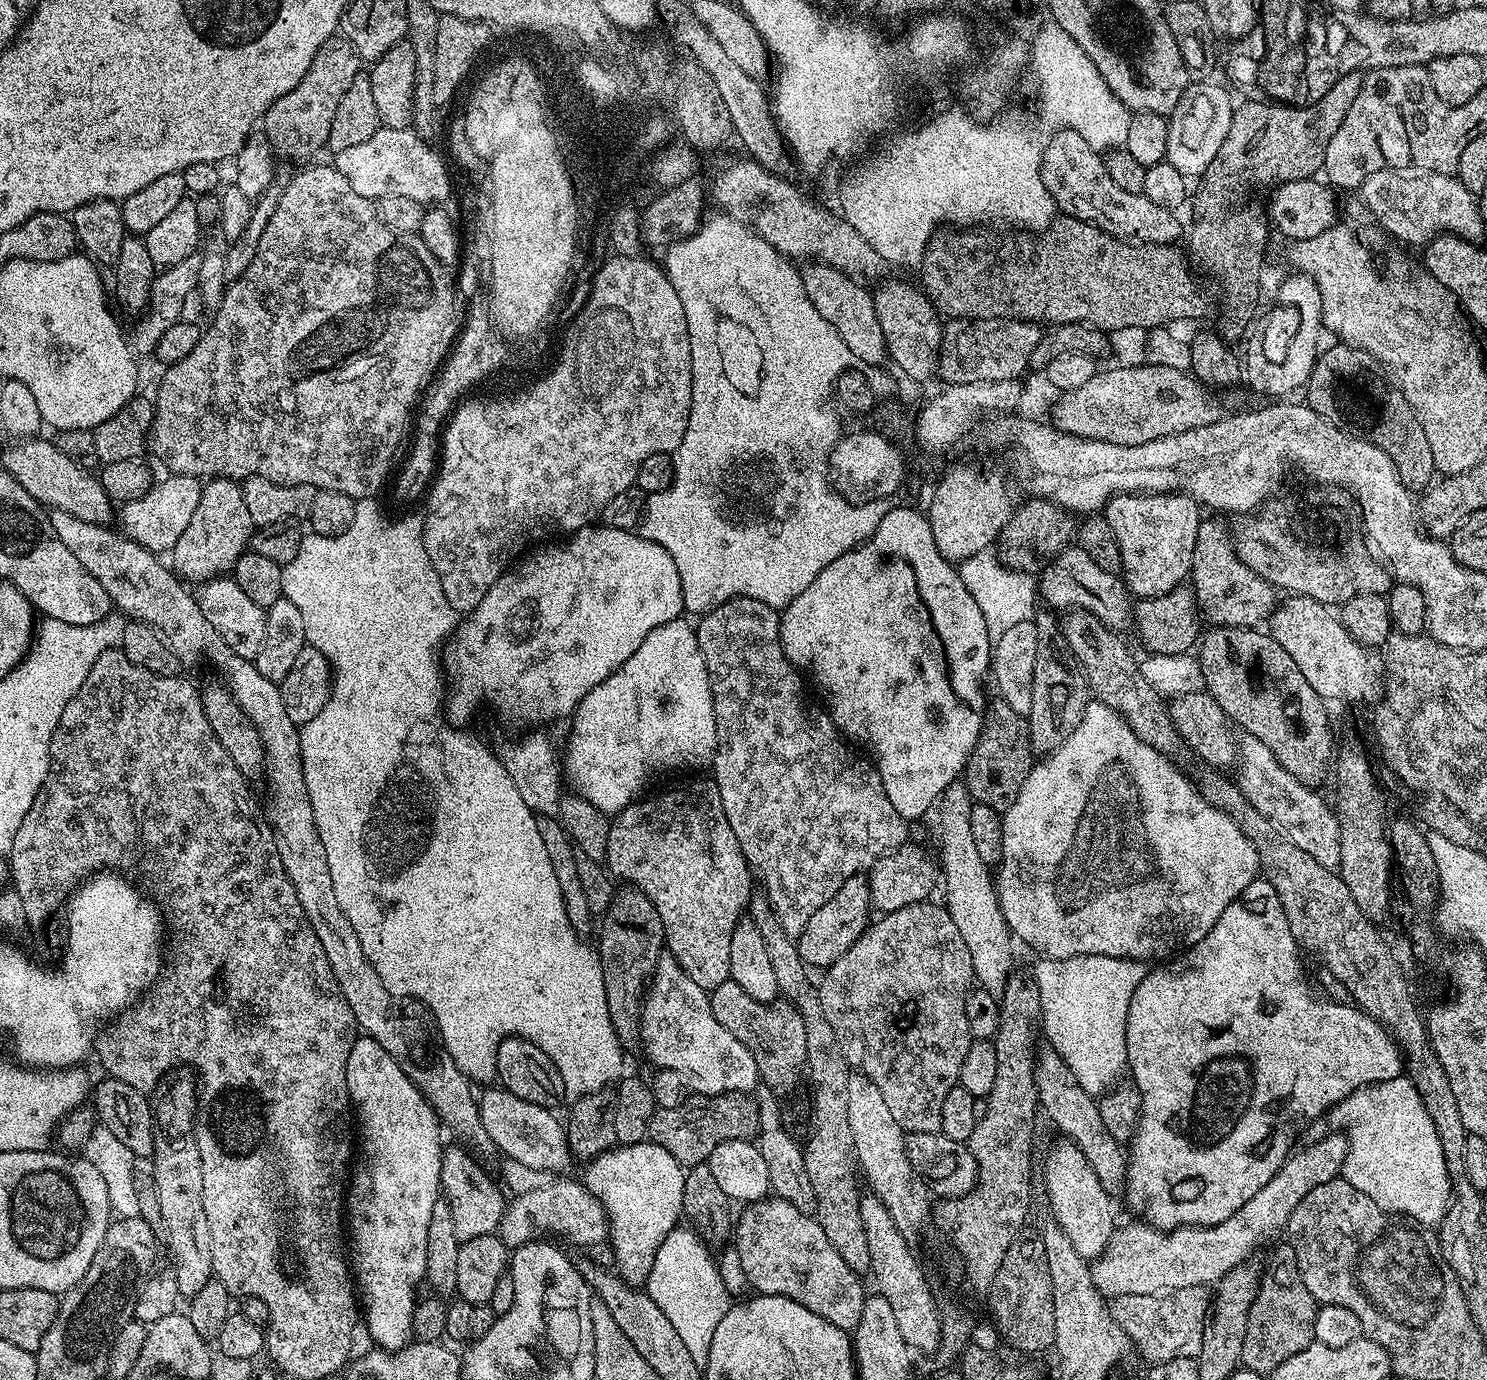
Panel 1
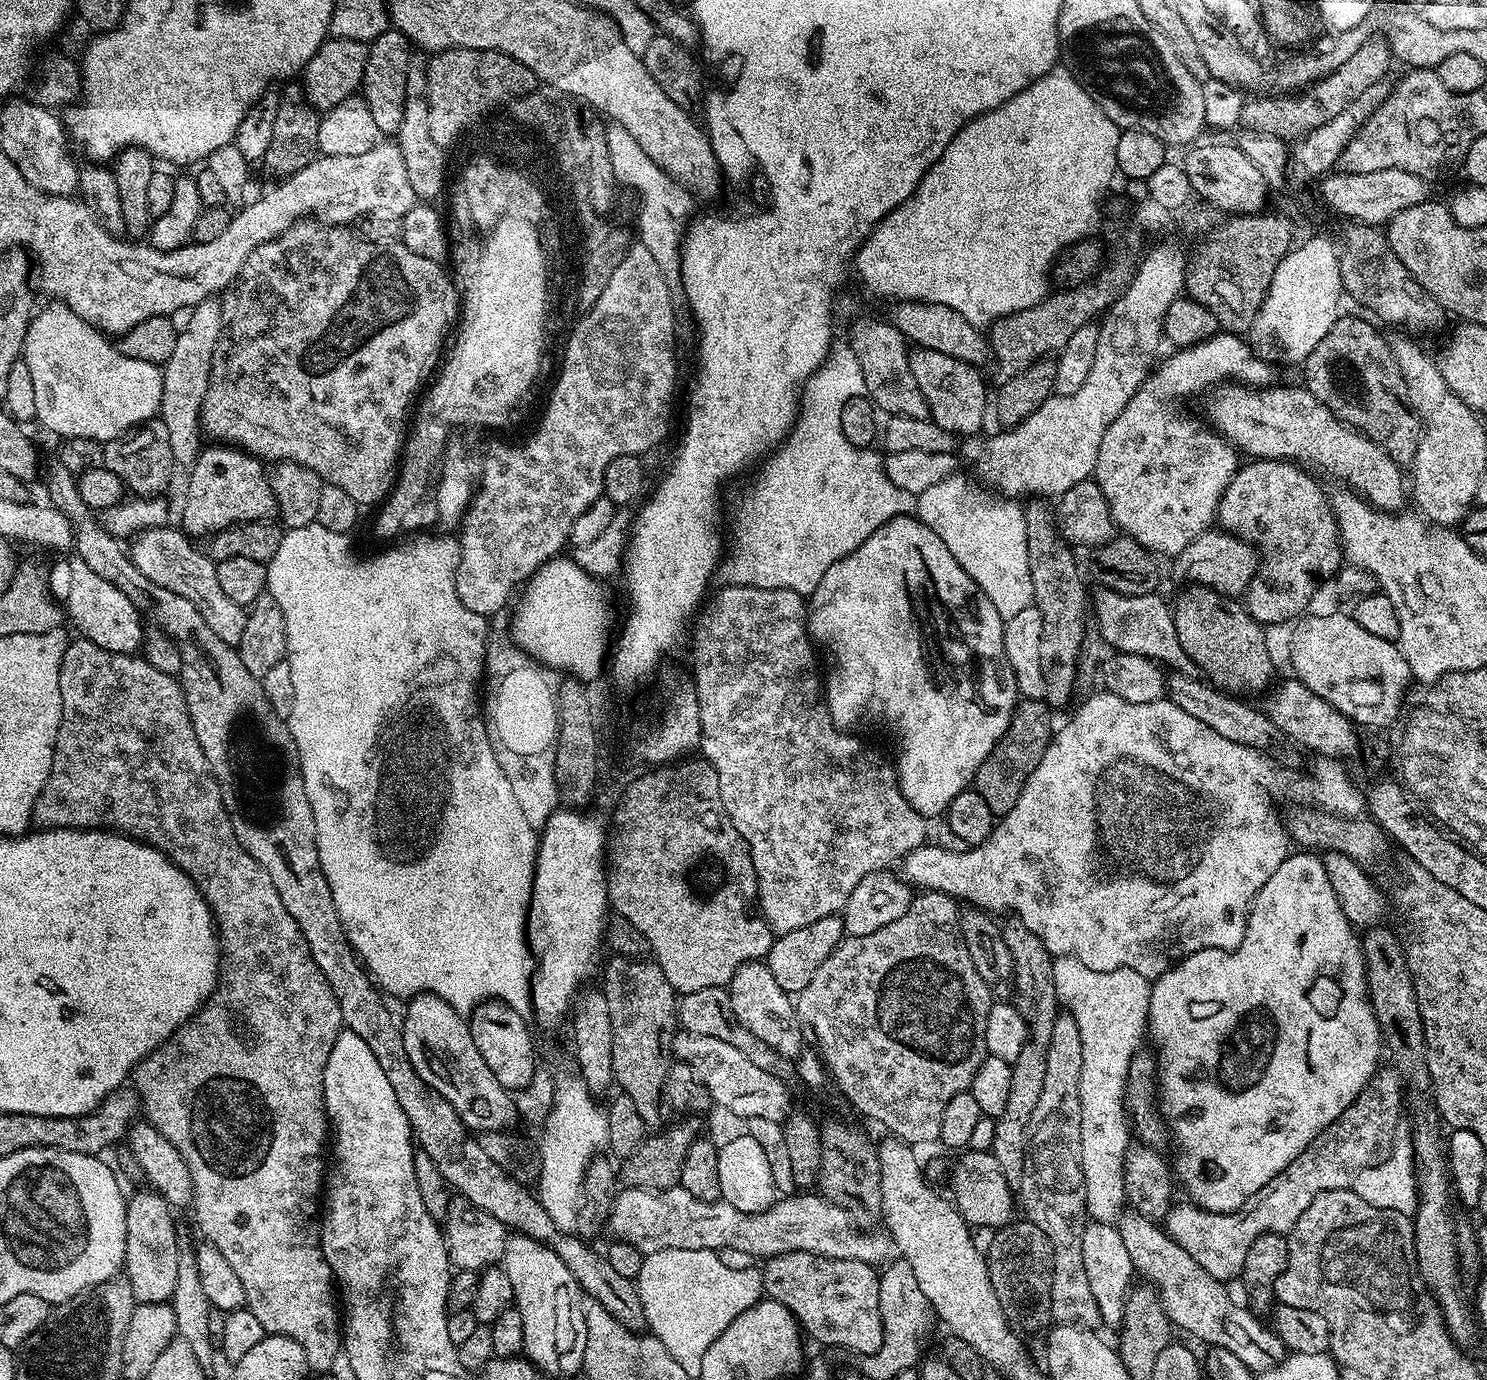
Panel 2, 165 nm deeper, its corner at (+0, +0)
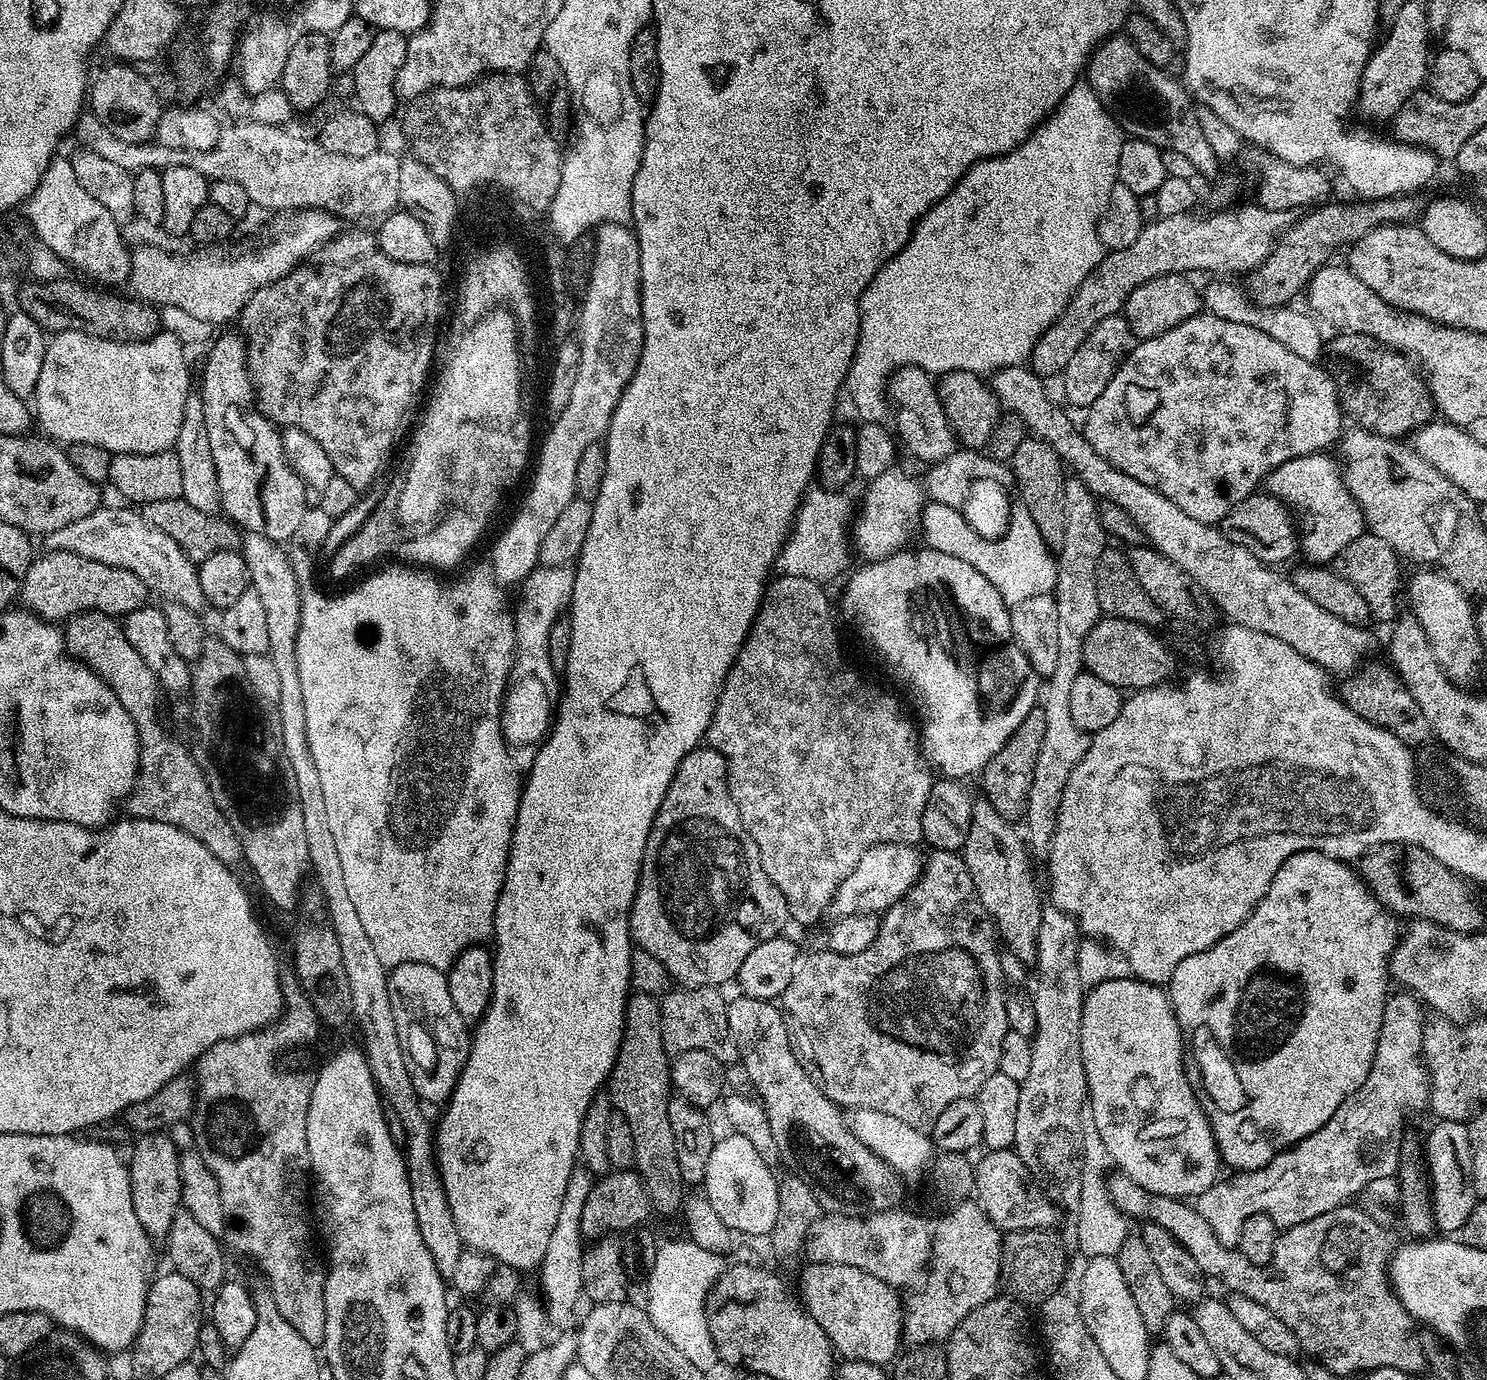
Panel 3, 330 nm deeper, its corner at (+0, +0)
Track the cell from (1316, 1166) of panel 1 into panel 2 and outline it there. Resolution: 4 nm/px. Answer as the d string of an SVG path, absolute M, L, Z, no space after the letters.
M1390 1066L1381 1067L1370 1078L1362 1094L1358 1094L1358 1098L1354 1098L1354 1102L1350 1102L1350 1106L1342 1110L1340 1117L1330 1126L1326 1126L1326 1130L1322 1130L1322 1134L1318 1134L1318 1138L1314 1138L1314 1142L1310 1142L1310 1146L1306 1146L1306 1150L1302 1150L1302 1154L1298 1154L1298 1158L1294 1158L1294 1162L1290 1162L1290 1166L1286 1166L1286 1170L1278 1174L1278 1178L1262 1186L1262 1190L1258 1190L1258 1194L1254 1194L1254 1198L1245 1202L1238 1211L1211 1212L1191 1202L1176 1202L1168 1209L1162 1227L1174 1242L1178 1242L1178 1246L1186 1250L1186 1254L1190 1254L1190 1258L1194 1258L1194 1262L1198 1262L1198 1266L1202 1266L1202 1270L1206 1270L1206 1274L1221 1282L1229 1282L1228 1280L1234 1279L1235 1276L1237 1279L1244 1271L1246 1253L1250 1251L1250 1246L1254 1246L1258 1237L1267 1232L1288 1233L1294 1222L1302 1218L1302 1210L1306 1210L1306 1206L1310 1206L1310 1202L1314 1202L1318 1194L1326 1190L1349 1187L1362 1169L1371 1168L1378 1158L1389 1151L1400 1124L1400 1112L1402 1116L1400 1076Z

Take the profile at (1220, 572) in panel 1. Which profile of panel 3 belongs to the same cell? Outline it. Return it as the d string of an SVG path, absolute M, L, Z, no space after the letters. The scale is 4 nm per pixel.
M1321 450L1309 456L1290 458L1269 472L1266 481L1267 495L1276 496L1298 517L1302 529L1298 548L1302 556L1304 552L1303 559L1313 566L1331 565L1343 548L1366 532L1360 503L1350 494L1341 465L1328 455Z

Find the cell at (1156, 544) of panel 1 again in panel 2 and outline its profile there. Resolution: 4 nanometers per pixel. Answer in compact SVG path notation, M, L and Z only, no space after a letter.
M1221 330L1200 344L1191 344L1189 348L1173 351L1176 352L1173 356L1165 355L1149 371L1134 398L1126 402L1122 414L1110 422L1102 438L1102 446L1098 446L1094 479L1110 506L1113 525L1123 535L1133 536L1146 551L1157 557L1175 558L1179 552L1186 550L1186 546L1190 546L1190 542L1194 542L1194 538L1213 527L1218 502L1222 494L1226 494L1226 486L1230 486L1230 478L1234 478L1238 467L1237 449L1206 426L1203 419L1195 420L1179 412L1172 400L1196 396L1199 392L1207 393L1213 386L1225 382L1239 382L1249 386L1271 385L1271 366L1252 351L1253 345L1243 335Z

